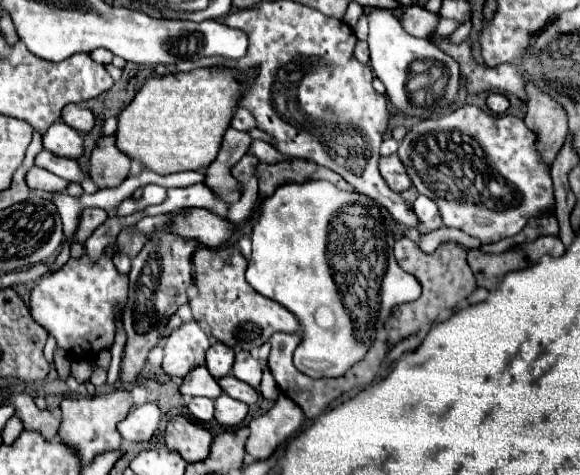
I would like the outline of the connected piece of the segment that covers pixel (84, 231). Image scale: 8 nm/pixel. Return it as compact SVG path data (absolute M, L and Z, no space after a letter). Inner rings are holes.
M87 208L81 214L74 239L85 243L96 228L107 220L107 213L100 208Z

